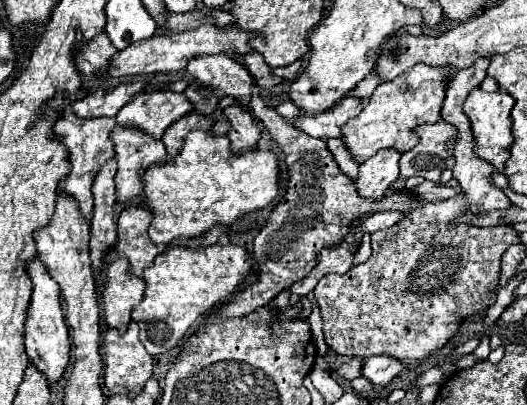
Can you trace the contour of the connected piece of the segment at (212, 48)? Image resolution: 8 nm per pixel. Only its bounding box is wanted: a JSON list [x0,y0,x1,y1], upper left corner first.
[109,24,251,78]

